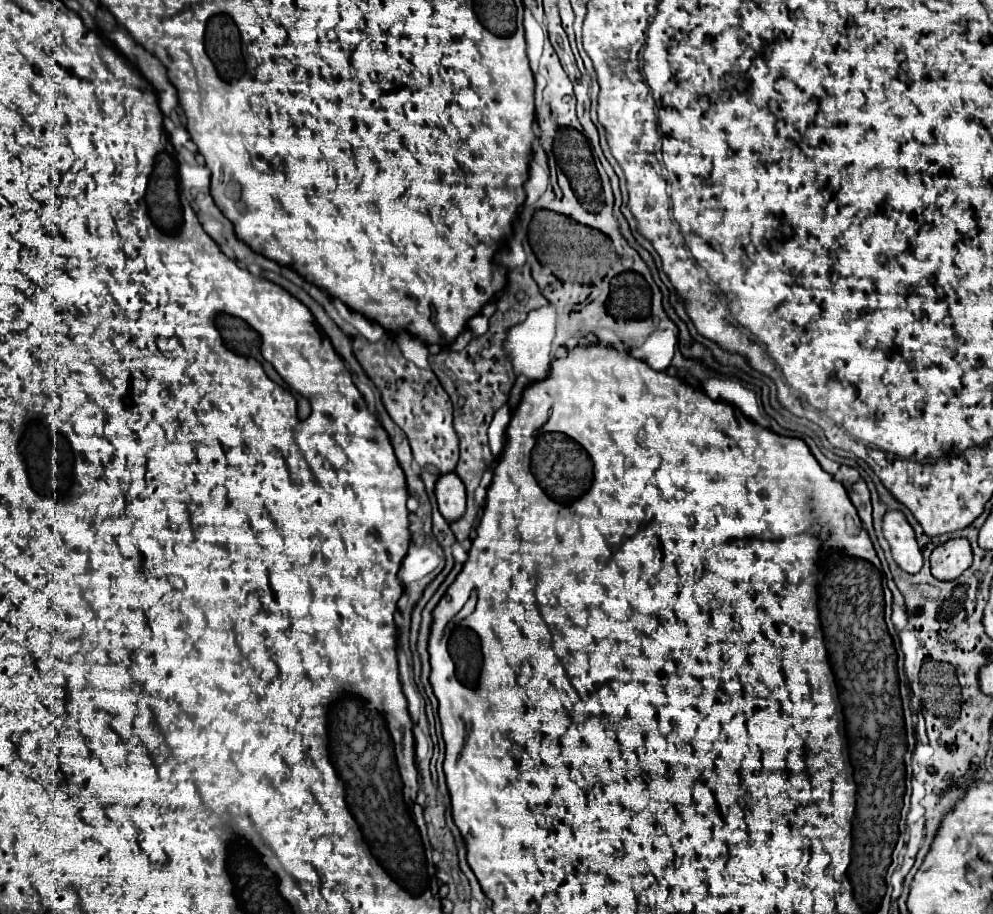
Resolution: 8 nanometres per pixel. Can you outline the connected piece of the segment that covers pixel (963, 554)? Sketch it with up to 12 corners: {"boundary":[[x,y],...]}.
{"boundary":[[965,537],[933,549],[931,573],[953,581],[971,565]]}

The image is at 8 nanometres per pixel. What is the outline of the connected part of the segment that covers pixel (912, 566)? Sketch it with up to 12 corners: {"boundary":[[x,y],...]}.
{"boundary":[[887,511],[883,535],[895,563],[917,573],[923,553],[901,511]]}

